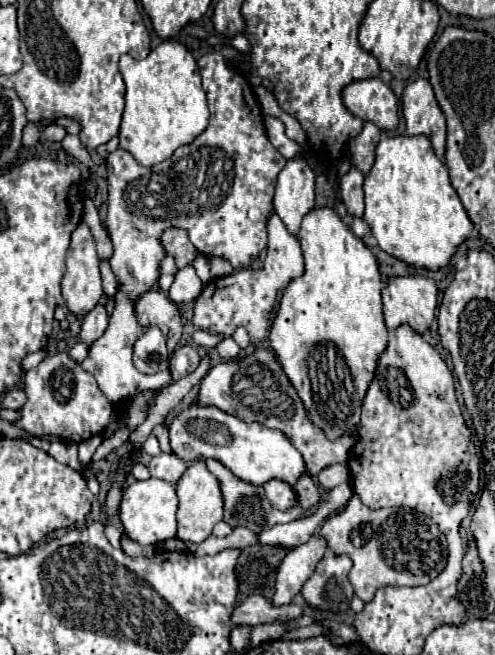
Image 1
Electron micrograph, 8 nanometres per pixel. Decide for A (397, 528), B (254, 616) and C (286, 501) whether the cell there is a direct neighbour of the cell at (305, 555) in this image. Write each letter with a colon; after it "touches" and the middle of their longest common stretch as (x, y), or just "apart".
A: touches (323, 540)
B: touches (280, 605)
C: apart

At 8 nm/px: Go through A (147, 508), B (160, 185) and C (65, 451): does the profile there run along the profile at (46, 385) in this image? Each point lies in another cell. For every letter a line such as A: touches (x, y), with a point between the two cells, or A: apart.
A: apart
B: touches (98, 384)
C: touches (66, 439)

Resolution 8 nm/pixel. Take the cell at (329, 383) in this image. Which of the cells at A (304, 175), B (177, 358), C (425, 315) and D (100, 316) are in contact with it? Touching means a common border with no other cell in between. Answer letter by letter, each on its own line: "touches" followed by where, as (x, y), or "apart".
A: touches (302, 220)
B: apart
C: touches (382, 310)
D: apart

